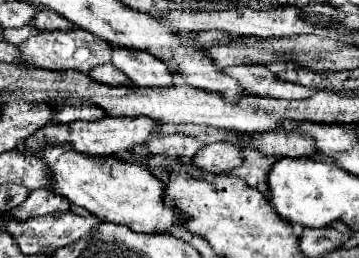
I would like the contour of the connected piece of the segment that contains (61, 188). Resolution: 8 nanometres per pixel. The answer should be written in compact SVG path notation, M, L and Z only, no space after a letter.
M69 144L47 146L41 152L41 160L47 164L51 178L49 190L83 206L97 218L113 224L125 224L135 232L169 232L169 226L177 222L177 210L163 204L163 184L145 166L125 162L115 156L87 156L73 150Z

